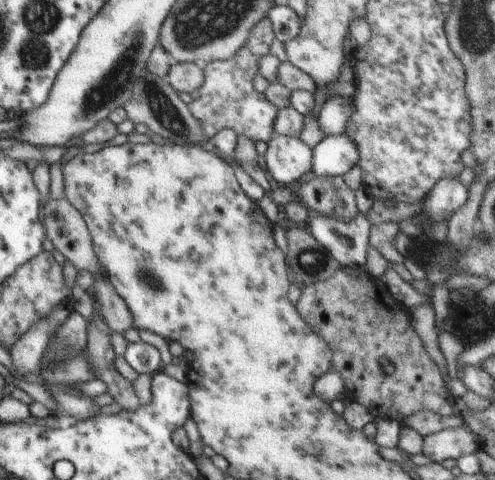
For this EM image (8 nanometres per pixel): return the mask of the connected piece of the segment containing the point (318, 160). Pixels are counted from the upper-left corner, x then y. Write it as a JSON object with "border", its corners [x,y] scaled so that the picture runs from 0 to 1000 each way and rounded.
{"border":[[[703,277],[663,281],[632,308],[632,354],[638,367],[693,367],[725,338],[721,300]]]}

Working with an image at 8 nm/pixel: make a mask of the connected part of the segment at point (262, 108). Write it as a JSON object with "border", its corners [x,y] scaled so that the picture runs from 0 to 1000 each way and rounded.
{"border":[[[537,33],[505,60],[497,88],[473,117],[457,125],[426,127],[410,138],[414,169],[400,188],[404,200],[396,200],[380,217],[380,225],[420,288],[440,279],[451,267],[471,267],[479,281],[505,285],[513,296],[541,296],[554,283],[554,252],[566,227],[537,204],[535,194],[517,190],[509,175],[521,152],[521,123],[545,110],[545,94],[554,81],[552,50]]]}

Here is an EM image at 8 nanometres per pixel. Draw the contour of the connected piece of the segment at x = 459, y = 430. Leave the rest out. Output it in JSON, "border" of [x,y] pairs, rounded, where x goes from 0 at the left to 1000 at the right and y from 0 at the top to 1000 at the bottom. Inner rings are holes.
{"border":[[[911,890],[855,908],[853,946],[891,965],[905,954],[925,958],[968,935],[962,908],[933,890]]]}

